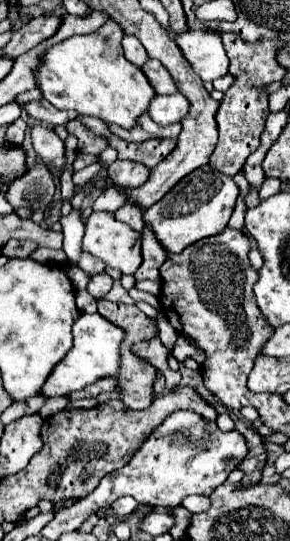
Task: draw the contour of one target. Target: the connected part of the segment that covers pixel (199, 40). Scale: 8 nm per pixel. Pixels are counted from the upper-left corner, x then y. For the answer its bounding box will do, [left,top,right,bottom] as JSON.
[176,31,230,81]

